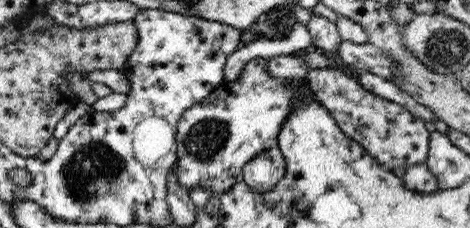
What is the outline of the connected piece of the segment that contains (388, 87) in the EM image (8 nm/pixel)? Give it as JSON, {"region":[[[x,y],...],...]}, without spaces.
{"region":[[[361,72],[359,75],[359,83],[368,92],[372,92],[379,97],[402,105],[415,117],[424,119],[425,121],[436,121],[437,119],[430,108],[420,104],[414,97],[410,96],[408,91],[402,90],[399,86],[394,84],[392,80],[386,80],[386,78],[379,77],[369,72]]]}

